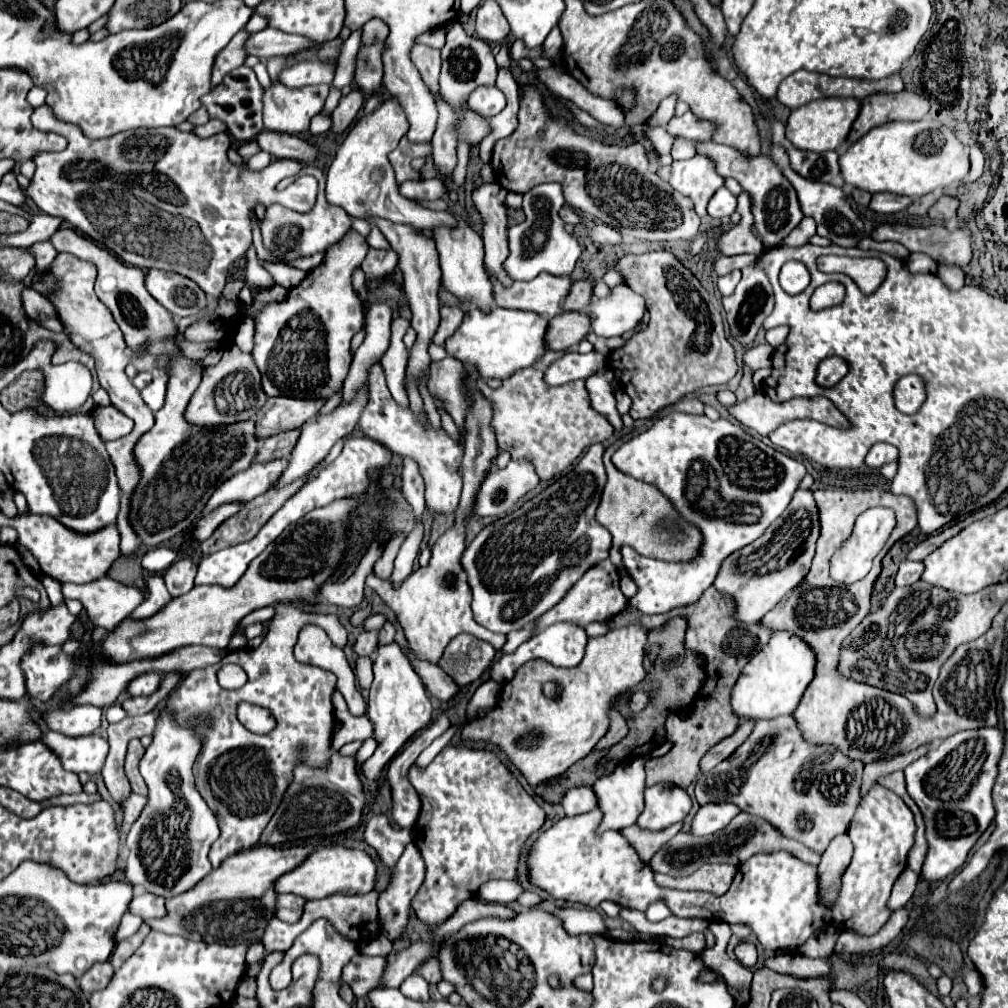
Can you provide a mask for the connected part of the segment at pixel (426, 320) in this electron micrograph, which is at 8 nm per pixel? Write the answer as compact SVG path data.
M368 219L370 223L378 225L380 231L386 235L386 239L392 243L394 251L400 255L400 267L404 271L404 287L410 299L410 307L412 307L412 329L416 329L418 339L416 345L410 349L408 355L408 377L416 377L420 379L420 373L426 371L430 367L430 355L428 355L428 345L432 341L432 335L436 333L438 325L440 325L440 299L438 299L438 289L440 289L440 265L438 265L438 251L434 241L430 241L430 237L420 235L414 227L410 225L398 225L398 223L390 223L386 219Z

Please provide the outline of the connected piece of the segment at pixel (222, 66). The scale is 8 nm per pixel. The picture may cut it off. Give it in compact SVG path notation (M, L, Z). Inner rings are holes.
M236 33L230 41L230 45L226 45L226 49L222 49L222 53L218 53L218 57L214 59L214 67L212 67L212 85L218 85L224 75L228 75L232 69L244 65L246 59L246 51L242 49L244 41L246 41L248 33Z

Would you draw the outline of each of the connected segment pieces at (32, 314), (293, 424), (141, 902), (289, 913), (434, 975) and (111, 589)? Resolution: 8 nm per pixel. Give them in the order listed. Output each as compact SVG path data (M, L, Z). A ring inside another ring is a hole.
M24 289L22 291L22 303L24 303L26 315L32 321L36 321L38 325L42 325L42 327L46 327L50 331L56 331L56 333L62 331L62 323L58 319L58 313L44 295L40 295L34 289Z
M270 397L266 405L256 413L256 437L266 439L270 435L300 429L306 421L314 419L324 401L294 401L290 397Z
M142 893L134 897L128 905L128 911L132 915L138 915L142 919L152 919L152 917L162 917L166 915L164 907L164 897L154 897L152 893Z
M290 893L286 895L276 895L276 911L274 915L280 919L280 921L286 921L286 923L294 923L302 917L302 905L306 903L306 899L302 897L294 897Z
M426 961L426 963L418 969L418 973L420 973L428 983L438 983L438 981L442 981L440 971L438 971L438 961Z
M100 577L88 585L62 583L62 595L64 599L78 599L90 621L108 631L126 619L144 599L136 587L122 585L110 577Z

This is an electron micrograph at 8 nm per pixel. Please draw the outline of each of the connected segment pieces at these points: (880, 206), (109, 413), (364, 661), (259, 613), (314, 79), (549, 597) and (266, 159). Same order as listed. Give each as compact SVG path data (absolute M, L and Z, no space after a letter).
M876 193L870 201L870 209L876 213L898 213L904 211L914 199L912 197L898 197L892 193Z
M114 405L96 407L92 417L94 417L94 425L96 425L98 435L106 441L120 439L132 431L132 421L126 415L118 413L118 409L114 409Z
M358 657L356 663L356 677L358 677L358 685L362 689L368 689L372 683L372 659L370 657Z
M264 607L264 609L256 609L256 611L248 613L248 615L240 621L240 625L242 625L242 629L244 629L246 625L252 625L252 623L268 623L272 617L274 617L274 609Z
M304 61L280 73L280 81L284 81L284 85L288 87L330 83L332 77L334 77L334 65L320 61Z
M602 443L592 445L572 471L552 481L520 509L482 527L464 549L460 563L472 587L474 619L482 627L502 635L528 627L552 609L574 581L608 557L612 537L594 521L606 483L602 449Z
M260 151L258 155L254 155L254 157L248 159L248 167L254 169L254 171L262 171L262 169L266 169L270 163L272 163L272 155L266 153L266 151Z

